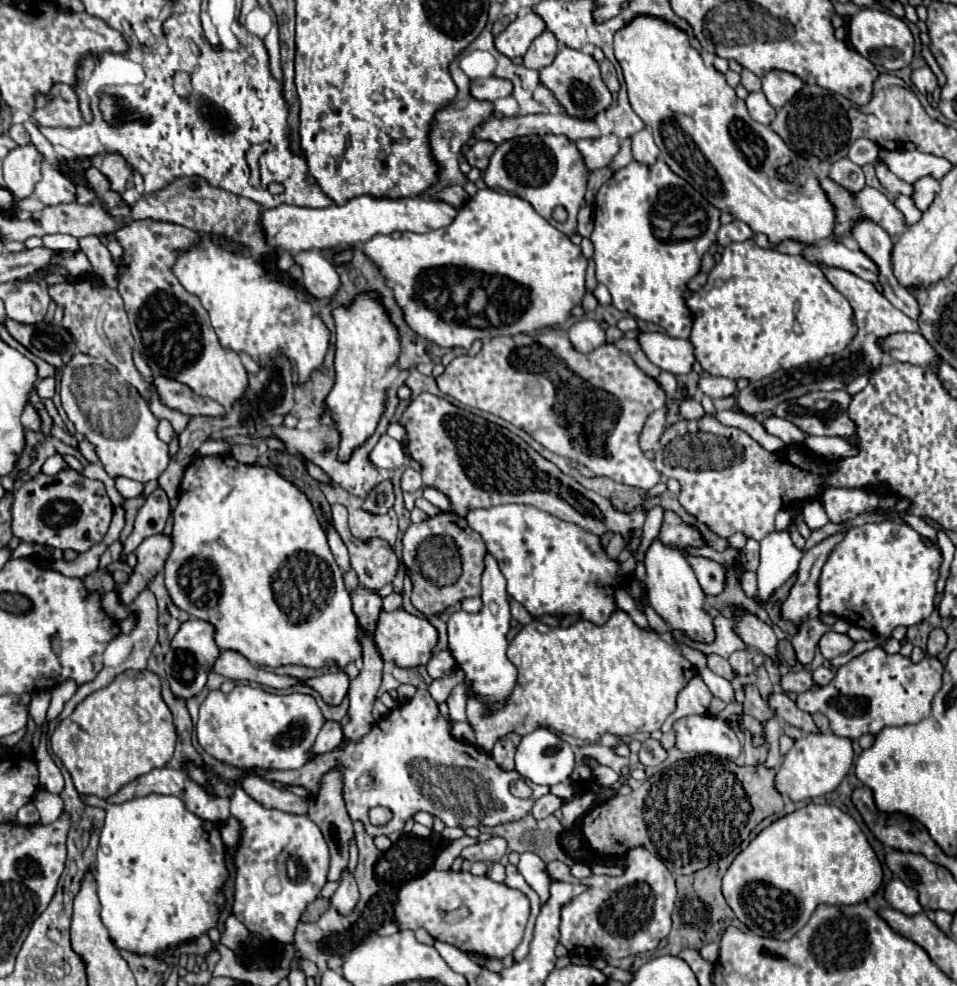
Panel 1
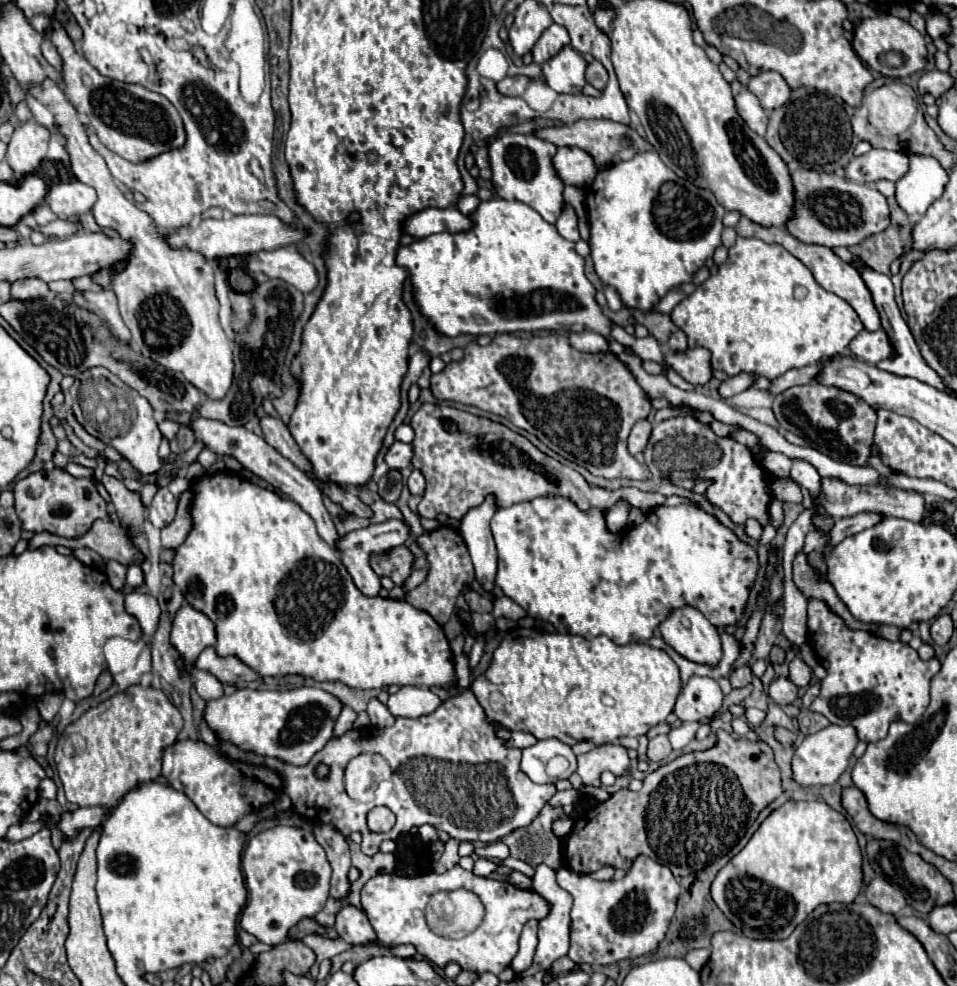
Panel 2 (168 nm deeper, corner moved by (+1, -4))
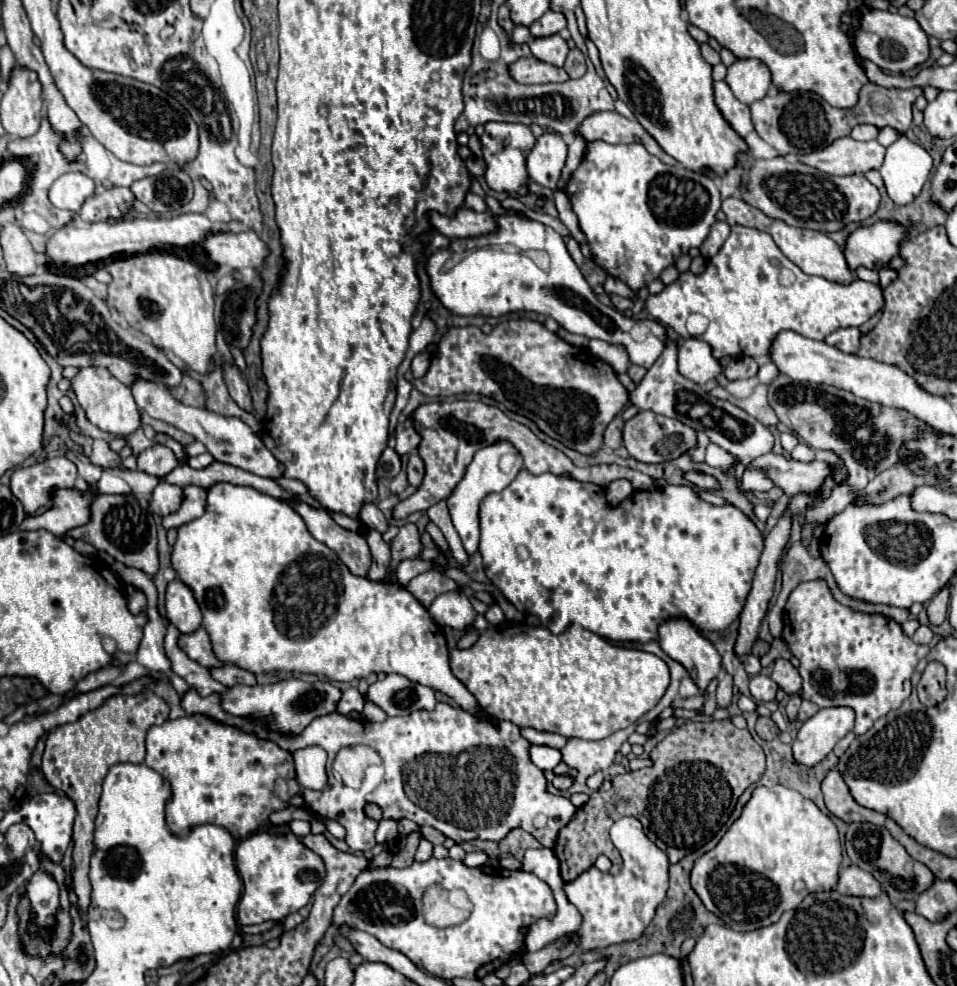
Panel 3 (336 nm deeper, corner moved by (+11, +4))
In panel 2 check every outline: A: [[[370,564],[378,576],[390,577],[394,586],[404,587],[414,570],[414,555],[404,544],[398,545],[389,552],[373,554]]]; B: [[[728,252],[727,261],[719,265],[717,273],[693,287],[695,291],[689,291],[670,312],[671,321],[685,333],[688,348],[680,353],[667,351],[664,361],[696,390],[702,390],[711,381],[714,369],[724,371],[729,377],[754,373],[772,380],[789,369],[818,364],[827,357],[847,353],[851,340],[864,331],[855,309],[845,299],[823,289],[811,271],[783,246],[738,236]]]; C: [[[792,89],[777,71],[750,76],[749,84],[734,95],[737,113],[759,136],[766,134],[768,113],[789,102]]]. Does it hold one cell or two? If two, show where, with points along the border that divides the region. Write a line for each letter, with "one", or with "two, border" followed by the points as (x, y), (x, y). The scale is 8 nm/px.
A: one
B: two, border (688, 348), (694, 345), (705, 347), (711, 353), (710, 365), (713, 369)
C: two, border (744, 87), (756, 98), (757, 102), (767, 113)

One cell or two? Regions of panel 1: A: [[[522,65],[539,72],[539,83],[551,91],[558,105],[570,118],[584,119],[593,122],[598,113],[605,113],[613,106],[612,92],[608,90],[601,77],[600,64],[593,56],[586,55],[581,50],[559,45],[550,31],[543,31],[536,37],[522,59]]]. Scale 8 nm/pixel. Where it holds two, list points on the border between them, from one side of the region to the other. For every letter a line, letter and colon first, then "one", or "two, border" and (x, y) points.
A: two, border (560, 45), (553, 61), (544, 66), (539, 72)

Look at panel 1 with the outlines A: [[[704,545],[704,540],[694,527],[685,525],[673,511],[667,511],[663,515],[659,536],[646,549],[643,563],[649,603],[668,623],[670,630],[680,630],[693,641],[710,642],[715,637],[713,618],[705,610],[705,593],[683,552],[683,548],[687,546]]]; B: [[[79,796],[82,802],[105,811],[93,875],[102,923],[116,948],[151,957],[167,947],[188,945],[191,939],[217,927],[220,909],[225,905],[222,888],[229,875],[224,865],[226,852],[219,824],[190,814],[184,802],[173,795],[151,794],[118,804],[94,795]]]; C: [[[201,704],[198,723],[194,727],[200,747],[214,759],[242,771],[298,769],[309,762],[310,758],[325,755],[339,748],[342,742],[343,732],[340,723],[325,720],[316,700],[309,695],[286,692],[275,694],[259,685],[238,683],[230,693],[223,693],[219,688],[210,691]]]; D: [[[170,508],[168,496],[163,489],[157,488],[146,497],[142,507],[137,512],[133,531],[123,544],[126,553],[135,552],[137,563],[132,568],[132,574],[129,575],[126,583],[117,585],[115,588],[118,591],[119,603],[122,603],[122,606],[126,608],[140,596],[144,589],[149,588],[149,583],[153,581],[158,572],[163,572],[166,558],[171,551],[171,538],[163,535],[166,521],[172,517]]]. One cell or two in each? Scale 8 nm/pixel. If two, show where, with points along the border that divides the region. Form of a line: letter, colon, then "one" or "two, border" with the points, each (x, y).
A: two, border (656, 538), (659, 538), (668, 545), (674, 545), (682, 551)
B: one
C: two, border (325, 720), (311, 744), (310, 757)
D: two, border (162, 534), (156, 533), (148, 536), (135, 551)

